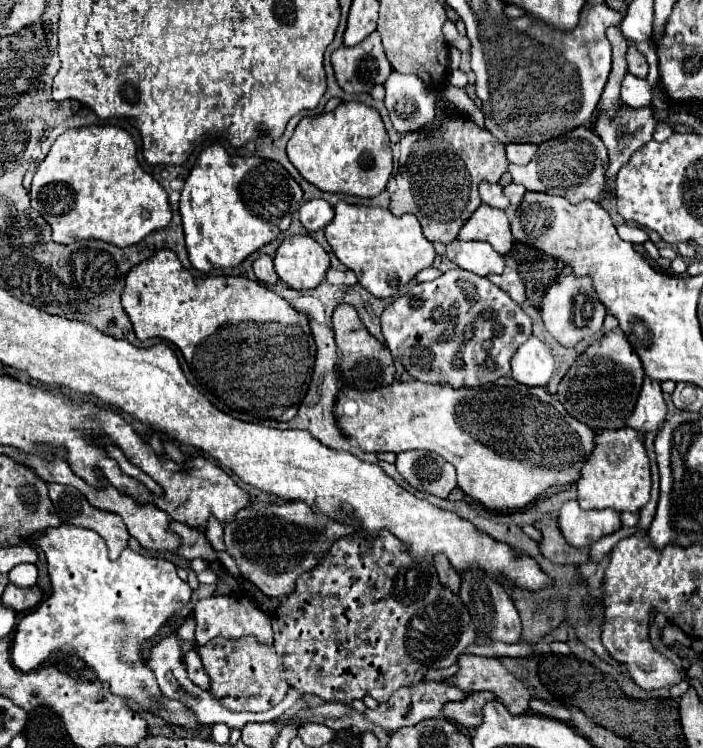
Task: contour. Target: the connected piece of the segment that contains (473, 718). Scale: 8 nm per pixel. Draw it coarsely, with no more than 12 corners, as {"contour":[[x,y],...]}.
{"contour":[[472,692],[462,702],[446,702],[442,714],[466,728],[482,722],[482,706],[496,696]]}

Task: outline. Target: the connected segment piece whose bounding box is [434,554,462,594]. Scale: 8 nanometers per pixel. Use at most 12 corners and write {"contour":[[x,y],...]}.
{"contour":[[436,556],[434,566],[442,586],[460,590],[460,574],[446,556]]}

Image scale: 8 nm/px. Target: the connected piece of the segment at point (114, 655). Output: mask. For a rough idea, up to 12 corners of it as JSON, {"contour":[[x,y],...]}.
{"contour":[[67,523],[35,543],[52,594],[14,666],[78,656],[126,702],[210,732],[160,694],[142,646],[190,602],[164,558]]}

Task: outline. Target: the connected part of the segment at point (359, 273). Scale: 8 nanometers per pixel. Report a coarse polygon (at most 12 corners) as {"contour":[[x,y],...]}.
{"contour":[[338,202],[324,228],[374,296],[432,266],[414,214]]}

